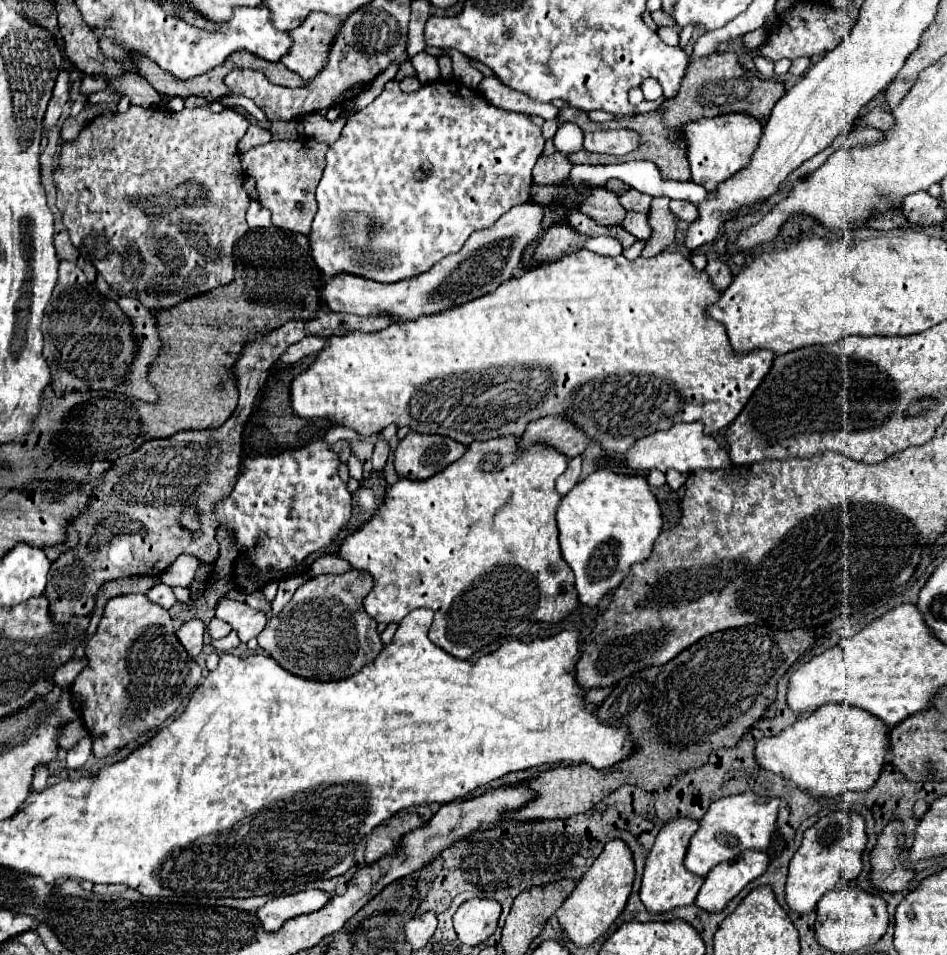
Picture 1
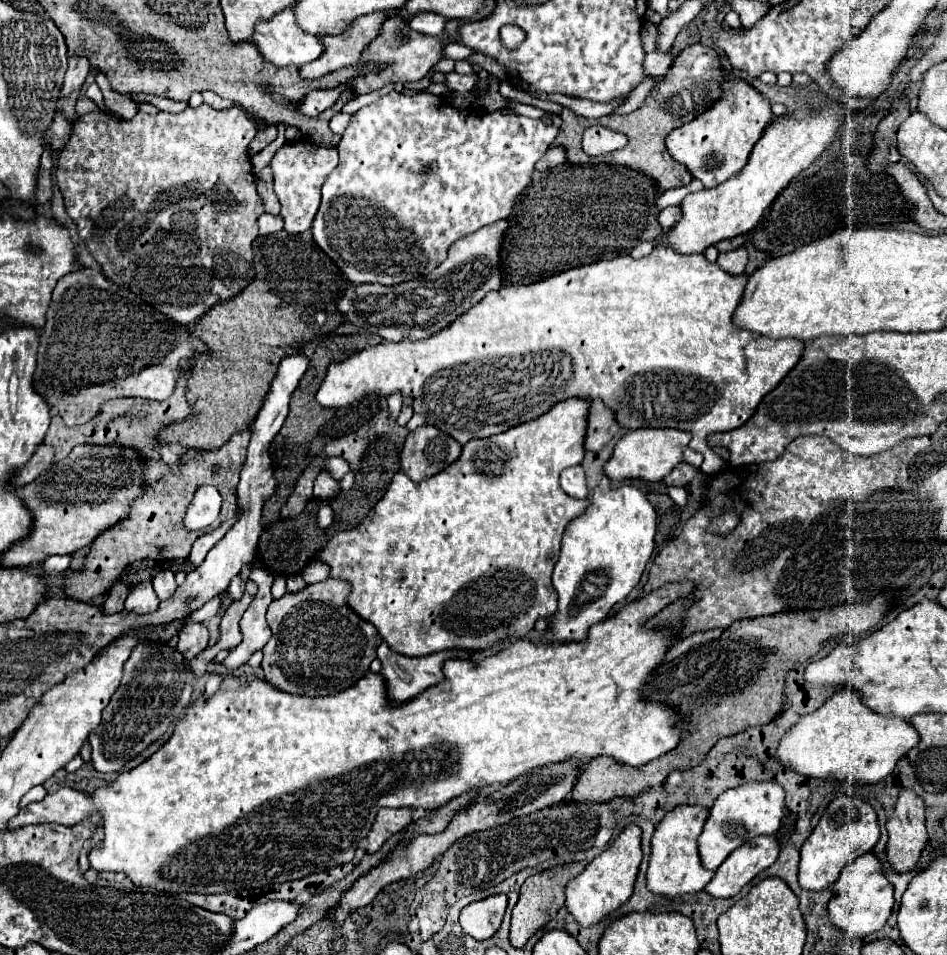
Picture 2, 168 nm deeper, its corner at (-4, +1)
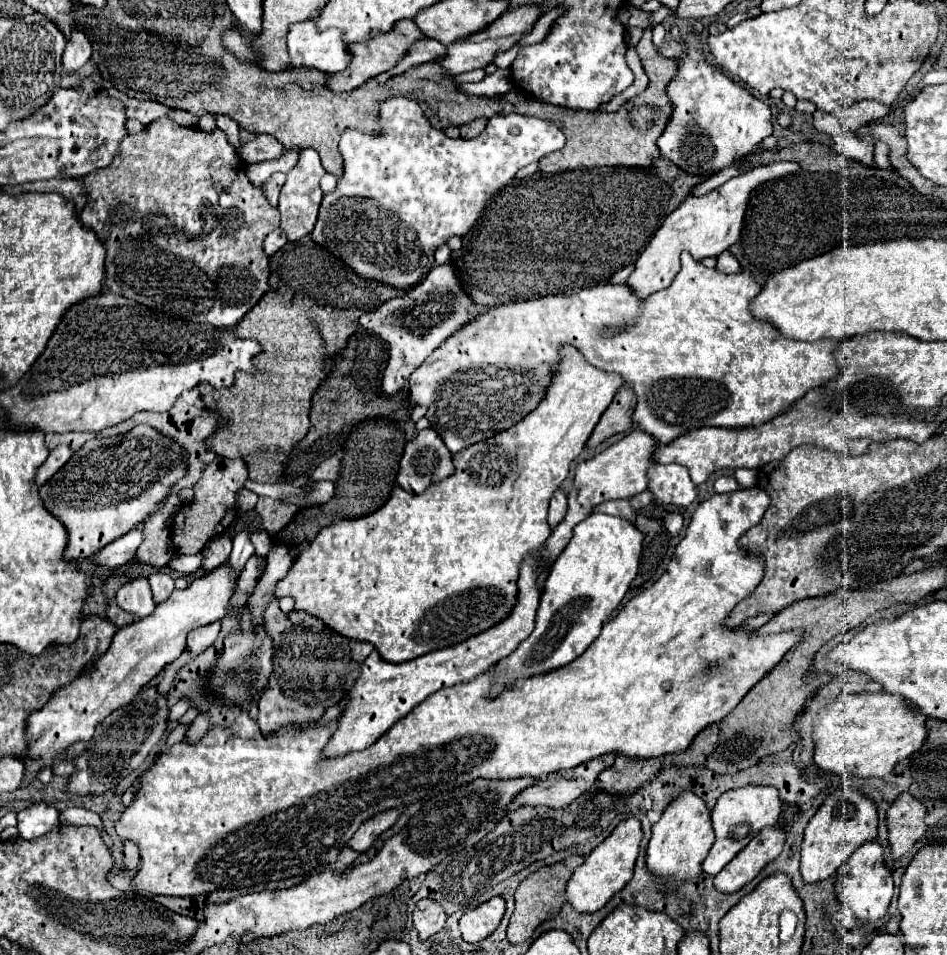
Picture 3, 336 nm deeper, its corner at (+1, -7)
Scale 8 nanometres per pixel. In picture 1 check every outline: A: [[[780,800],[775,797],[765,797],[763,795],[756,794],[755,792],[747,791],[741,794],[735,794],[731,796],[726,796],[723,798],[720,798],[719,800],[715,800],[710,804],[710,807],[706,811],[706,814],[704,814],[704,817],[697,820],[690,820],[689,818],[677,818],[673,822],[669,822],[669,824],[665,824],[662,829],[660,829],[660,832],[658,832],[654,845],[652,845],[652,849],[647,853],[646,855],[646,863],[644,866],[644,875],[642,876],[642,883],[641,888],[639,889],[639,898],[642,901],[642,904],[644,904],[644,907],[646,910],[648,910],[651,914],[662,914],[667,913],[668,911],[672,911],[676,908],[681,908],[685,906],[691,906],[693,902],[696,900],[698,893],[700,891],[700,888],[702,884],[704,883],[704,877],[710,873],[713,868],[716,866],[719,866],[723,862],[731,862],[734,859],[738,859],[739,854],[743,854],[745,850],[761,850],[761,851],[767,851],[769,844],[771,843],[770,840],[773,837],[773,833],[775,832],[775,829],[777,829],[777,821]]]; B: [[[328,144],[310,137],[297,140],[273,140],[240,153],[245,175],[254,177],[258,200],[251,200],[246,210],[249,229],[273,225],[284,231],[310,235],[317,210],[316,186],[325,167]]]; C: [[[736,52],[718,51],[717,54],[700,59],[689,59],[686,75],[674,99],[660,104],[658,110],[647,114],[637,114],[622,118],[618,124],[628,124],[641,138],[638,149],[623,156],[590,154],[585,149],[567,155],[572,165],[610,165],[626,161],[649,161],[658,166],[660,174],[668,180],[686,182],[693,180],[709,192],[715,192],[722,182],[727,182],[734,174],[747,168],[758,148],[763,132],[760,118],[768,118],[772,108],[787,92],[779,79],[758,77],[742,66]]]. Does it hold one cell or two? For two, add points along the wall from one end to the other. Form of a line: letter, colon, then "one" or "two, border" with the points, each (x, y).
A: two, border (699, 821), (698, 827), (689, 838), (683, 863), (689, 871), (703, 877)
B: two, border (260, 201), (270, 213), (271, 224)
C: two, border (759, 121), (743, 112), (707, 116), (691, 121), (683, 129), (691, 178)

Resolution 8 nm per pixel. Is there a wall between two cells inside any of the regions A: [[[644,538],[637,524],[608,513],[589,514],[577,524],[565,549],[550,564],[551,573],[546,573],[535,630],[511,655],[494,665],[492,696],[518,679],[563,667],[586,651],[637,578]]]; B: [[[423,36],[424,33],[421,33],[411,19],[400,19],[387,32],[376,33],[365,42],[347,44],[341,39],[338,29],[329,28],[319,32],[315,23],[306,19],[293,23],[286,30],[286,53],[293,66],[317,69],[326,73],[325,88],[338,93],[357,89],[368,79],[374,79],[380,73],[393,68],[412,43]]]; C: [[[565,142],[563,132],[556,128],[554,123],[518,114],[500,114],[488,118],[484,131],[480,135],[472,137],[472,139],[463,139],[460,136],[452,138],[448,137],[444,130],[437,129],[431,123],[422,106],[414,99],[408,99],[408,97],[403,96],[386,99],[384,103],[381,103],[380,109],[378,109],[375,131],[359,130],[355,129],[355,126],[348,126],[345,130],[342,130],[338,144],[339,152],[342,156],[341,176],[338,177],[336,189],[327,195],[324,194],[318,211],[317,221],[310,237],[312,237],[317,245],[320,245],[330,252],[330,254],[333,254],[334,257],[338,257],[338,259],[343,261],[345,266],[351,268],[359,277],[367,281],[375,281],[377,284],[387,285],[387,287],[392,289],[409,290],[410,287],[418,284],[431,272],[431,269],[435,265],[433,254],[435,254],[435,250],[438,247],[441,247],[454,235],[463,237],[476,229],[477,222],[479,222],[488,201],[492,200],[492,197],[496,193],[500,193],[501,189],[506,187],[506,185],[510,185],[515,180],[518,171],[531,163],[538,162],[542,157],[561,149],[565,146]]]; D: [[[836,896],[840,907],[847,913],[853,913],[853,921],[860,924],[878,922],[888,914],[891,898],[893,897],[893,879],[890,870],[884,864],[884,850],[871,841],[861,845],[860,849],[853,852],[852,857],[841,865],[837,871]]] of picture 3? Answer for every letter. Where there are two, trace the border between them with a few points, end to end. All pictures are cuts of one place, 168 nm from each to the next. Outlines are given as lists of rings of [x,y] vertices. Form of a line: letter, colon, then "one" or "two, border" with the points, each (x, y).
A: one
B: two, border (348, 44), (348, 62), (341, 70), (326, 74)
C: one
D: one

